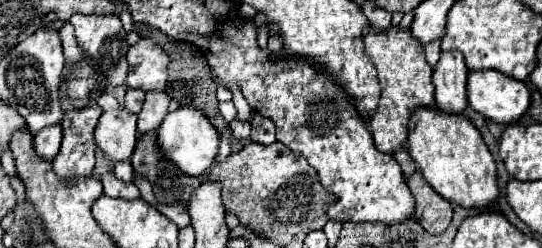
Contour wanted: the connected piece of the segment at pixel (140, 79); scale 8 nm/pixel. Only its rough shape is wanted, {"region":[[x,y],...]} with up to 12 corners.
{"region":[[152,39],[126,53],[128,87],[166,89],[168,55]]}

